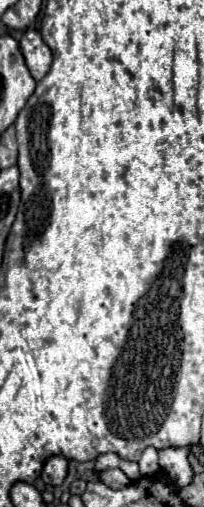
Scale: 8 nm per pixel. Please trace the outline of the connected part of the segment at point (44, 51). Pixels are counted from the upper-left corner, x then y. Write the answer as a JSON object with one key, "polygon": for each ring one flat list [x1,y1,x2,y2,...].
{"polygon":[[26,29,26,33,20,39,20,49,26,59,26,67,30,69,30,75,40,81,52,65,52,53,48,45,42,41,40,33,36,29]]}

